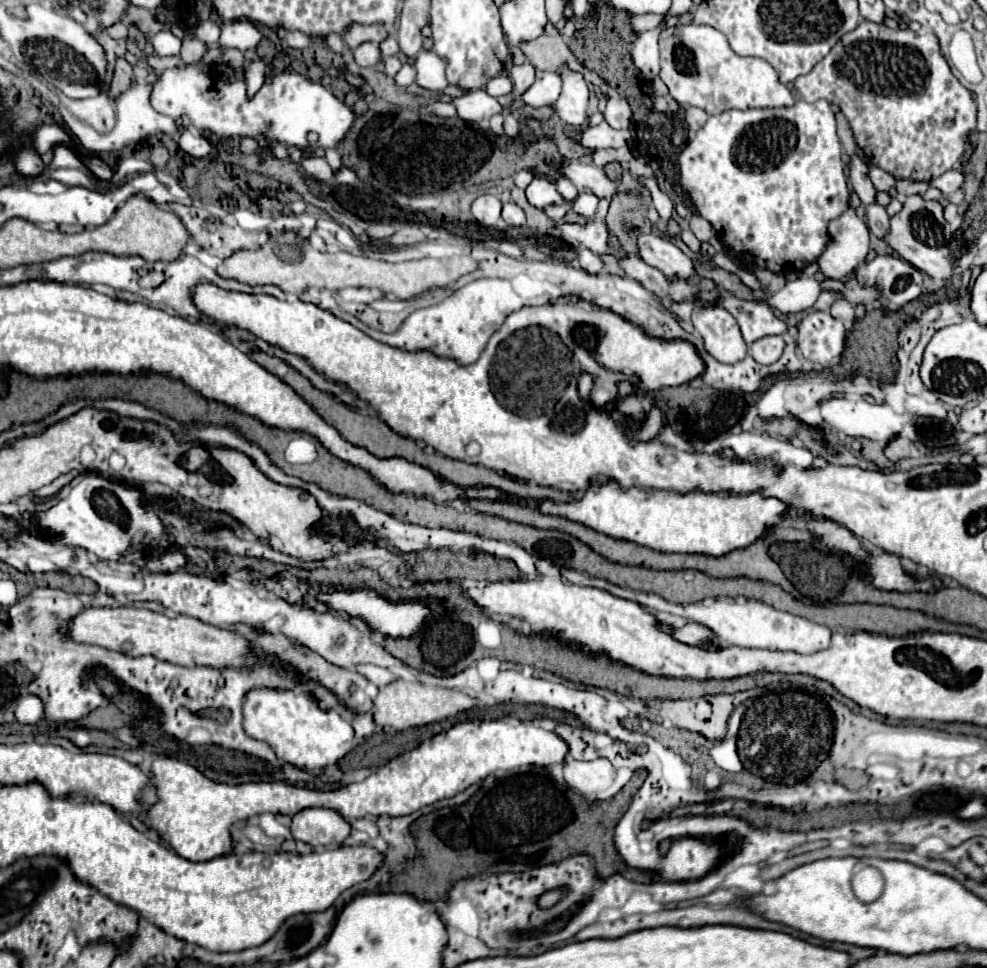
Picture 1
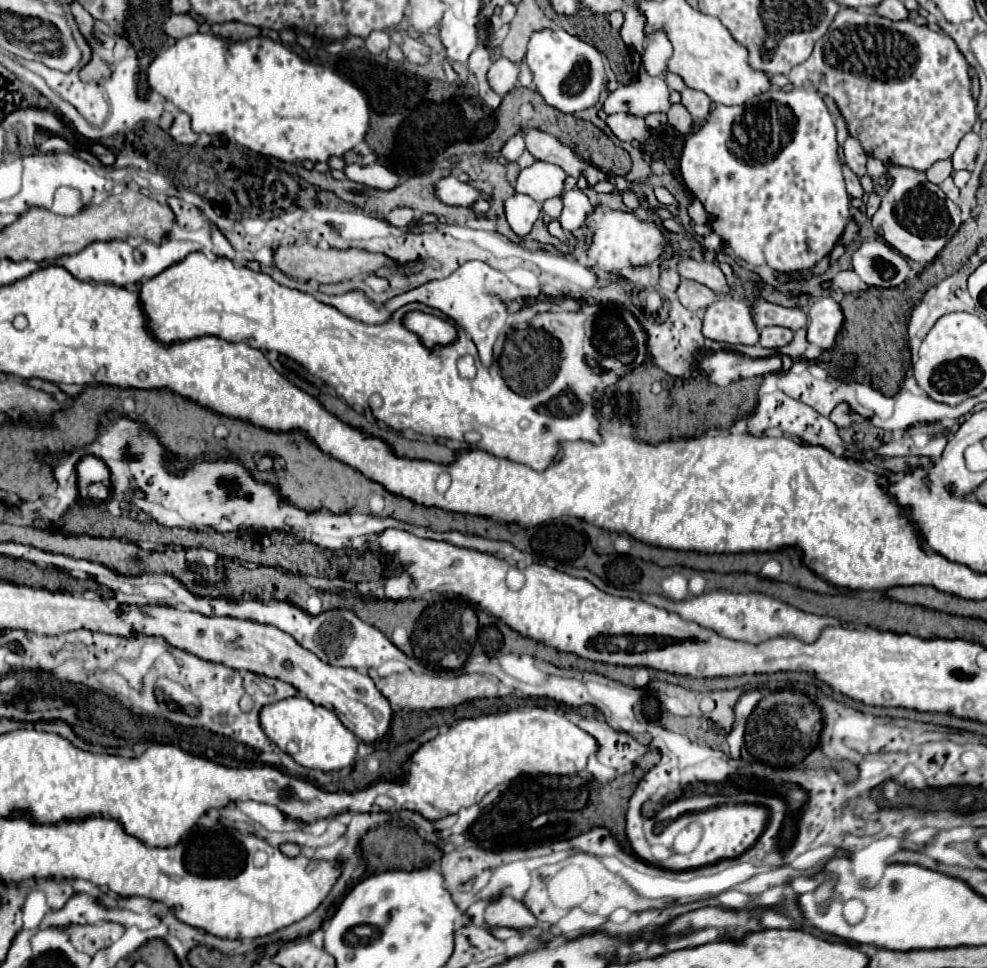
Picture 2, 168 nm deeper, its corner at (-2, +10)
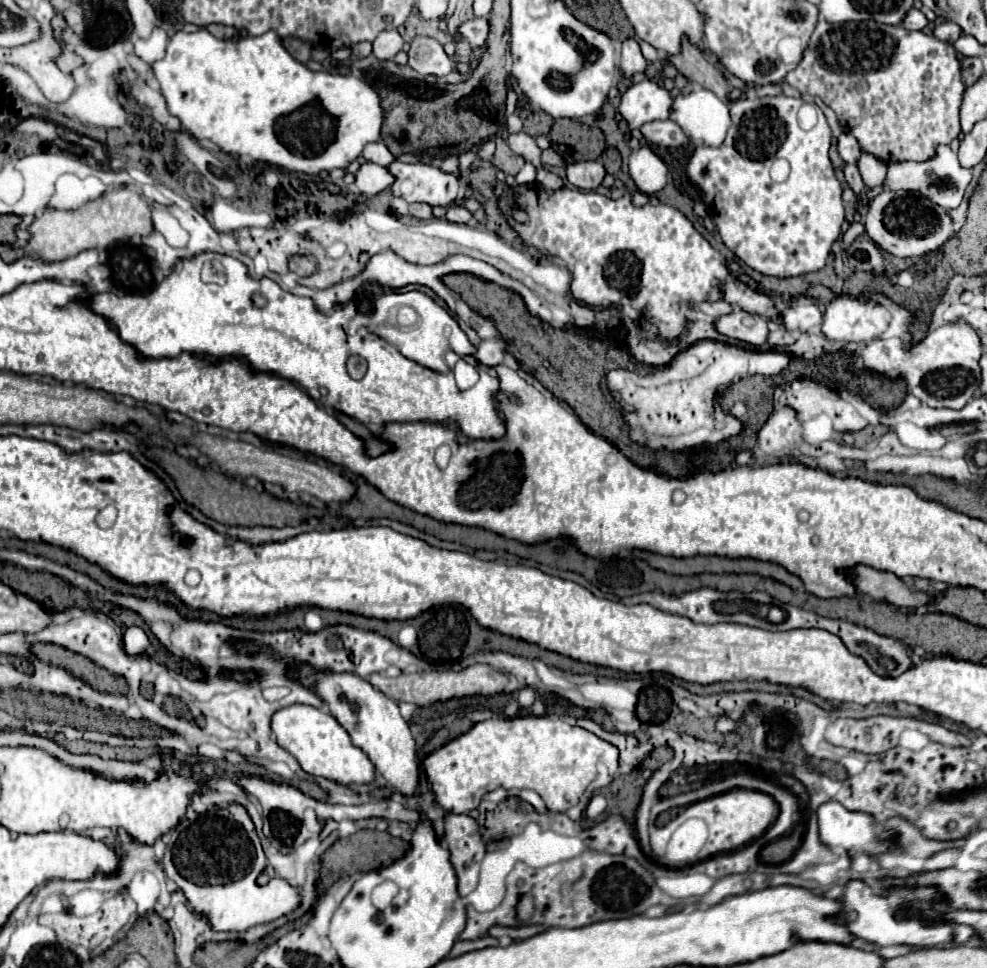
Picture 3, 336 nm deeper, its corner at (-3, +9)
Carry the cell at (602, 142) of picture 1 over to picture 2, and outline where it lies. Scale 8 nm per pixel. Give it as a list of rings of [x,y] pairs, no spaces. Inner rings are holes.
[[[629,113],[607,115],[605,123],[613,131],[613,135],[621,141],[635,141],[635,139],[641,139],[647,133],[645,121],[641,117],[629,115]]]

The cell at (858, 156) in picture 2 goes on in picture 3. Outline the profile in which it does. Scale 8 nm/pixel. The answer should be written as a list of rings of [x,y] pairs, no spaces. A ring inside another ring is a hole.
[[[842,132],[842,134],[838,136],[838,154],[840,154],[840,158],[842,158],[846,164],[856,164],[856,160],[858,160],[860,154],[862,154],[862,150],[860,150],[860,146],[858,146],[858,142],[856,142],[854,136]]]

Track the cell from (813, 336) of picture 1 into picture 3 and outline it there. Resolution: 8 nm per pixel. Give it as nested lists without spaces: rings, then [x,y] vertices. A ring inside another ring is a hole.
[[[842,294],[826,306],[822,332],[836,342],[866,342],[886,332],[890,312],[872,298],[852,298]]]

